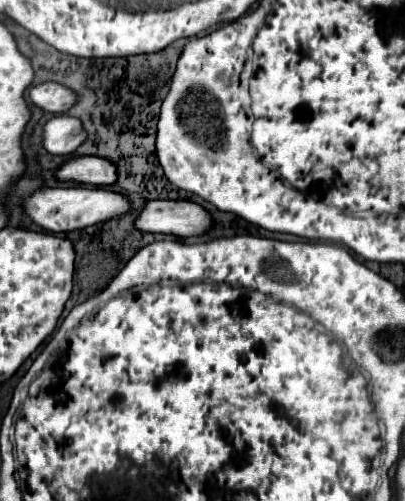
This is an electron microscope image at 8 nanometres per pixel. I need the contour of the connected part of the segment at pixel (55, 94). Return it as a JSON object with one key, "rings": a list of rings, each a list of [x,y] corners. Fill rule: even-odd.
{"rings":[[[41,83],[31,87],[31,101],[49,113],[67,113],[77,103],[77,93],[61,83]]]}

